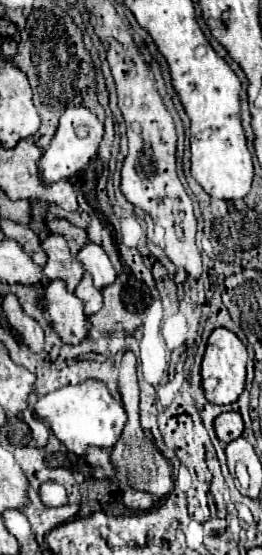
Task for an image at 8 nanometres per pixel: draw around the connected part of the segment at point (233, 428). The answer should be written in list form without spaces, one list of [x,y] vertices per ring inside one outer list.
[[[224,412],[214,420],[214,428],[216,428],[216,436],[228,444],[242,436],[244,422],[238,412]]]

